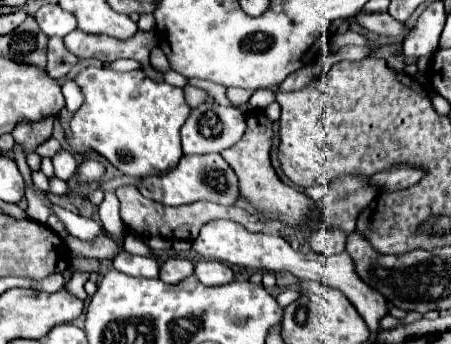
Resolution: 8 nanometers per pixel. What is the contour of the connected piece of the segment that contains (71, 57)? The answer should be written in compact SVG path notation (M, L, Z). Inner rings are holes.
M59 36L49 38L49 46L47 46L47 72L49 72L51 78L55 78L55 80L65 78L69 74L69 70L77 62L79 62L79 58L65 48L63 38L59 38Z

